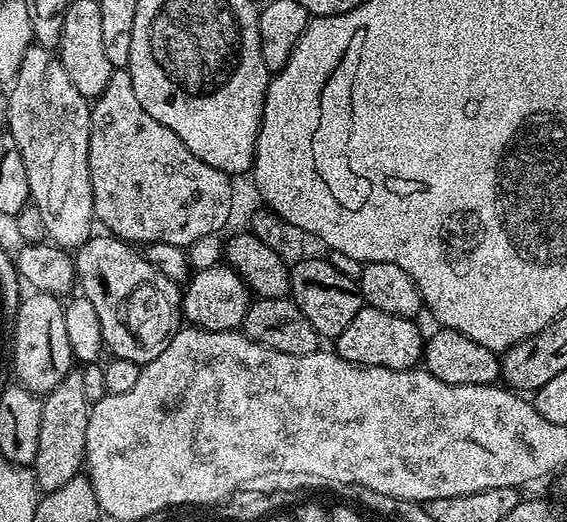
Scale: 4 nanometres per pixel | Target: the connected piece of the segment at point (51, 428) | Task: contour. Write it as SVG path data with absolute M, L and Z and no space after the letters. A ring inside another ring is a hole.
M80 369L70 370L55 388L44 395L39 424L39 452L33 461L32 470L42 493L63 487L68 480L78 477L85 466L87 448L87 420L91 403L87 400Z

